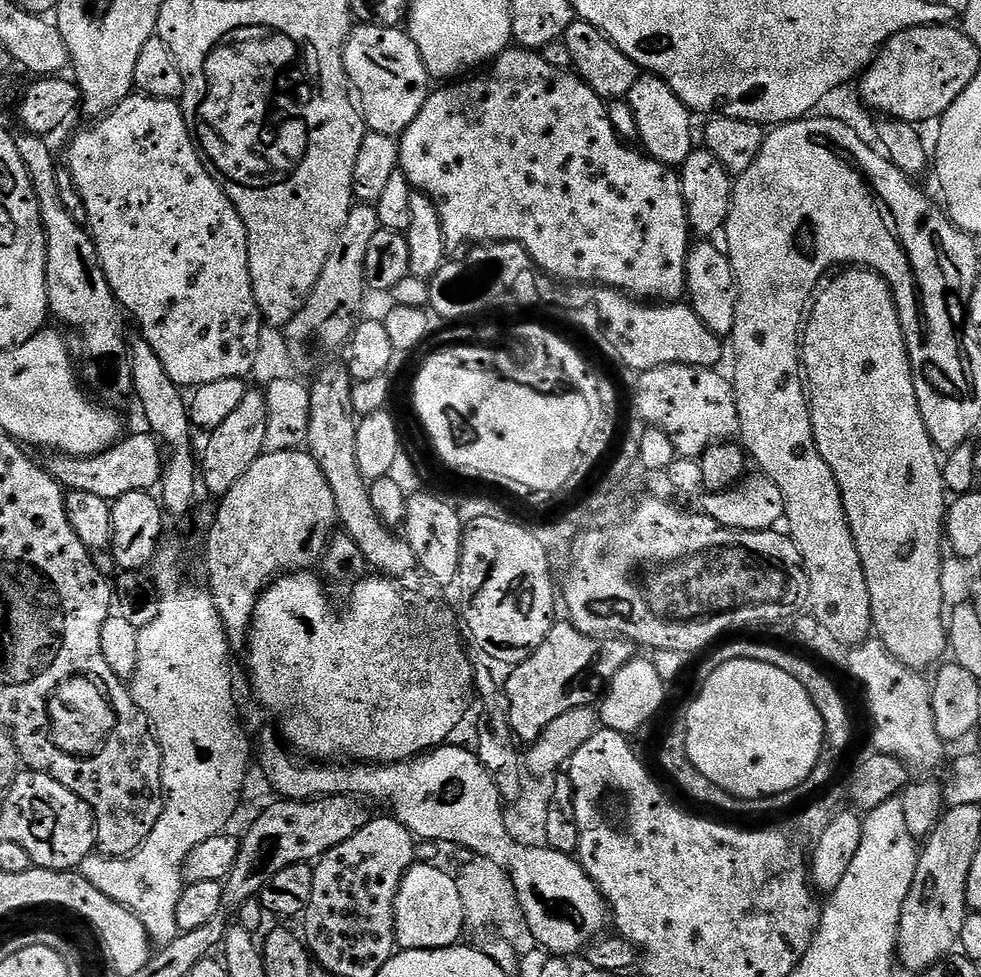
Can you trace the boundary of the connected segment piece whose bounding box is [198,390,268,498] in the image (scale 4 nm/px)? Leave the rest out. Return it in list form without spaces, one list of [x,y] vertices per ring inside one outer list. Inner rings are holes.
[[[249,390],[246,398],[242,398],[238,410],[231,412],[230,418],[226,418],[222,426],[211,429],[209,436],[212,437],[204,448],[204,457],[200,456],[198,460],[203,491],[205,488],[213,498],[225,496],[230,486],[234,486],[234,482],[238,482],[238,478],[242,478],[242,474],[246,474],[246,470],[254,466],[256,459],[264,455],[263,442],[266,439],[267,416],[265,393],[260,390]]]

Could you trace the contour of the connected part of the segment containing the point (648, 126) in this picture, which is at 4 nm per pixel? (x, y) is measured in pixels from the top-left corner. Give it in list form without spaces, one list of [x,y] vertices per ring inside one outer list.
[[[642,74],[630,86],[626,97],[630,110],[634,110],[634,122],[638,122],[638,140],[643,151],[652,159],[669,166],[679,166],[694,150],[692,144],[693,113],[674,94],[674,90],[661,76]]]

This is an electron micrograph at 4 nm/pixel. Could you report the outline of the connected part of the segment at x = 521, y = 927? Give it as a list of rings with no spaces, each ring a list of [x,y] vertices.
[[[483,858],[473,859],[474,862],[466,865],[457,873],[456,885],[458,894],[461,895],[465,927],[478,928],[488,924],[498,927],[501,938],[515,953],[515,957],[530,954],[531,950],[538,947],[536,939],[529,930],[524,911],[520,909],[517,891],[514,890],[513,880],[508,872],[502,870],[497,863]]]

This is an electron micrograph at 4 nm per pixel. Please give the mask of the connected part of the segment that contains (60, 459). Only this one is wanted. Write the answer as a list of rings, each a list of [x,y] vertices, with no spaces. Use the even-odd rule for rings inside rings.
[[[144,430],[127,436],[117,440],[105,452],[93,456],[53,455],[52,461],[47,461],[47,470],[68,492],[94,494],[109,502],[122,498],[122,494],[155,489],[160,483],[165,461],[160,440]]]

